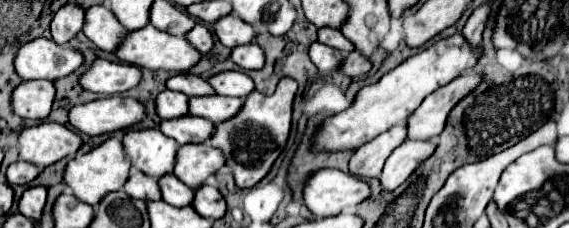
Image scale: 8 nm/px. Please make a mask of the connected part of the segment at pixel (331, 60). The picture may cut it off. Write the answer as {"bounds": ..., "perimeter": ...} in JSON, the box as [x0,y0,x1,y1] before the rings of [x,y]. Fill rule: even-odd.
{"bounds":[309,41,343,73],"perimeter":[[[319,41],[311,43],[311,47],[309,47],[309,57],[311,57],[311,61],[317,65],[317,69],[319,69],[321,73],[331,73],[331,71],[335,71],[335,65],[339,65],[339,61],[343,61],[341,51],[331,49],[331,47],[327,47],[327,45],[319,43]]]}

